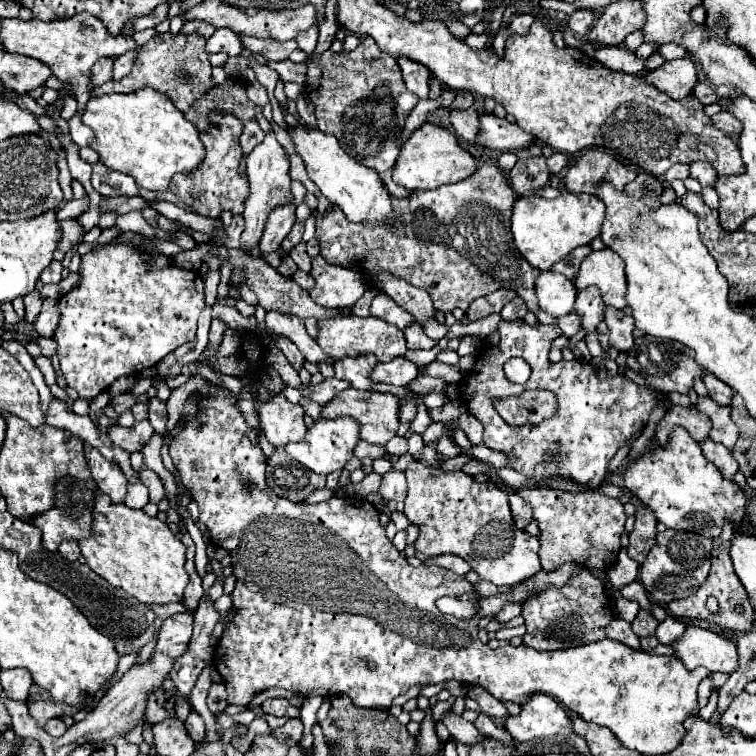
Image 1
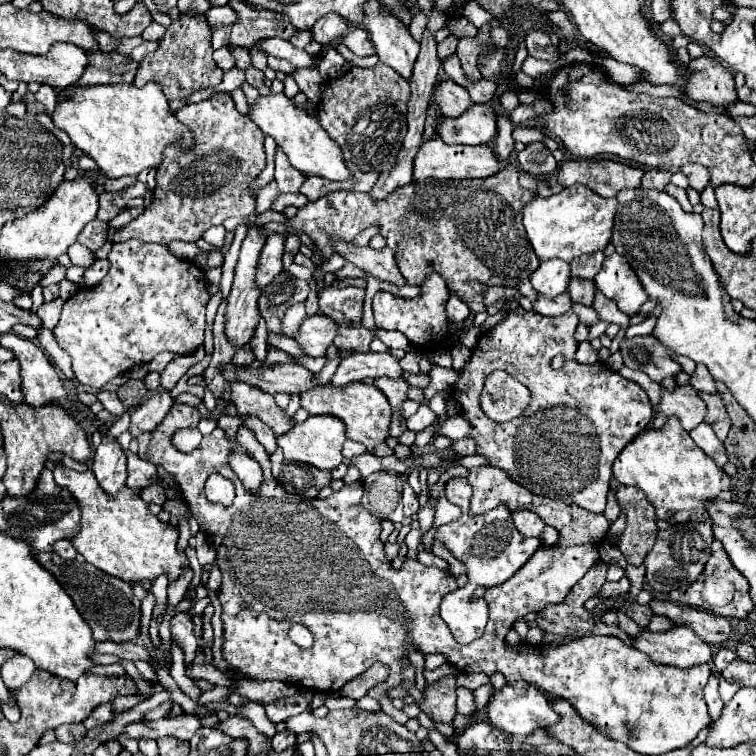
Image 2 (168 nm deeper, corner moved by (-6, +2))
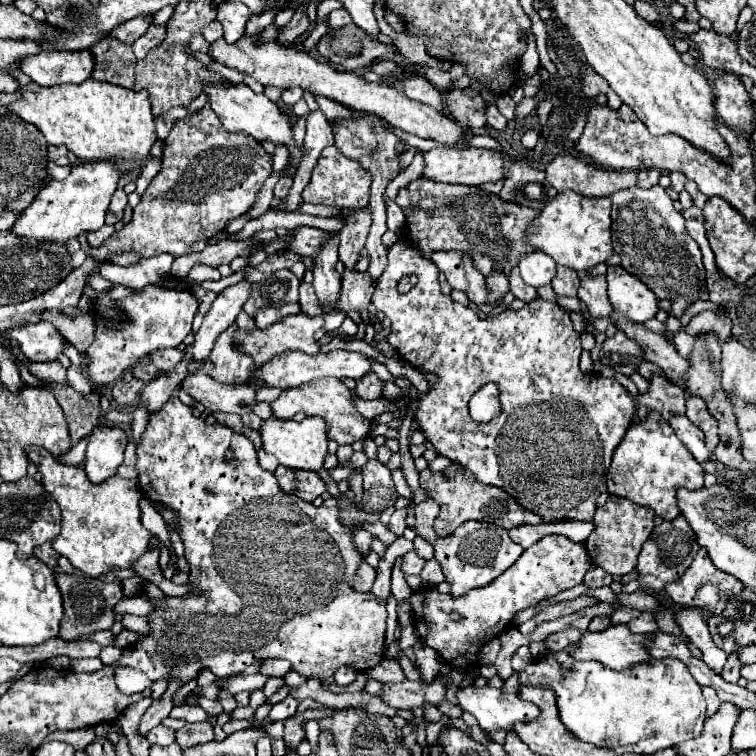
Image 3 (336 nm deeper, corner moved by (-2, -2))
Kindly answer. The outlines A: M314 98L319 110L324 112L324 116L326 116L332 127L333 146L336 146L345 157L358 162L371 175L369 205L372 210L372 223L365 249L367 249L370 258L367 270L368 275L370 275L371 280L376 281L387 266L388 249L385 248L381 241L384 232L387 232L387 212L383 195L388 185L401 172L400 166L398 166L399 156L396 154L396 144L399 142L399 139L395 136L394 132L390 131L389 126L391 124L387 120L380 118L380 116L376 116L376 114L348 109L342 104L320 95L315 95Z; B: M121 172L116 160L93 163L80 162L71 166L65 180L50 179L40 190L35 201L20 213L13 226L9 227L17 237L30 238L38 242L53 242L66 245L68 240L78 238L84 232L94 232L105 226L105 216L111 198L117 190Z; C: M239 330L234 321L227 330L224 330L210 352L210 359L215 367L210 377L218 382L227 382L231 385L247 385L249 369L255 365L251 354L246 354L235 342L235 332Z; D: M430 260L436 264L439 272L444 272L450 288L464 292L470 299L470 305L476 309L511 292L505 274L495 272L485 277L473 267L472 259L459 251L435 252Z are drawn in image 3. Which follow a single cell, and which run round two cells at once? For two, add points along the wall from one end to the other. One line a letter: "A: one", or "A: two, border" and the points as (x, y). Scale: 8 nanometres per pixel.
A: two, border (349, 109), (351, 113), (349, 117), (336, 117), (329, 122)
B: one
C: one
D: two, border (486, 277), (485, 282), (490, 290), (487, 302)

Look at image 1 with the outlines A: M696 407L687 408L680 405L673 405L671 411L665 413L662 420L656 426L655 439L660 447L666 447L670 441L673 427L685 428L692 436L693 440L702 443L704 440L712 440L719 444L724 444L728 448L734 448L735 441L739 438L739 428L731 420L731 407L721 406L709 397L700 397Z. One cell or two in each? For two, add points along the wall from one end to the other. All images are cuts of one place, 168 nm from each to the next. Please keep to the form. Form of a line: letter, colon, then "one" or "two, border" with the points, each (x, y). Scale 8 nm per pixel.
A: two, border (695, 407), (709, 417), (709, 438)

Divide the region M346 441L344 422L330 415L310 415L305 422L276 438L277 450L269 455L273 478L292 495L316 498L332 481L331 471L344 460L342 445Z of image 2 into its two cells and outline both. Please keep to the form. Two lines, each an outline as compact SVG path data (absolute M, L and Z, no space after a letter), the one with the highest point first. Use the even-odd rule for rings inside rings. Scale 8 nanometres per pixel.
M310 415L305 422L295 423L292 429L276 438L284 458L292 462L302 462L317 469L332 471L344 460L342 445L346 441L344 422L330 415Z
M280 447L269 455L273 478L283 490L292 495L316 498L318 493L332 481L331 471L317 469L302 462L292 462L284 458Z

